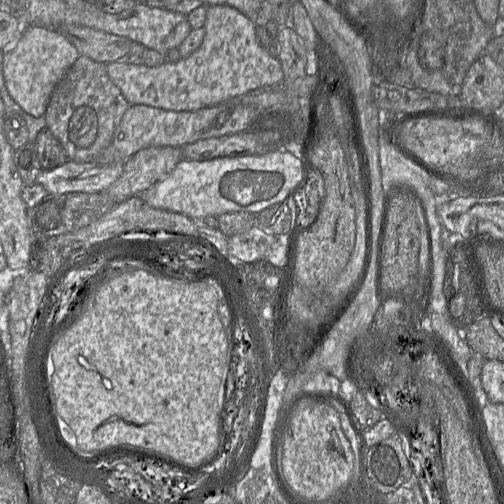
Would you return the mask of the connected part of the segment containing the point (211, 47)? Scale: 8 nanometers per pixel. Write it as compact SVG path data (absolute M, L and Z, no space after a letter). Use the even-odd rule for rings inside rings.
M228 5L208 6L201 46L188 57L149 67L140 62L111 62L106 65L111 81L119 88L130 105L145 105L167 111L186 112L212 107L264 86L281 83L283 69L277 57L270 55L259 43L254 22Z

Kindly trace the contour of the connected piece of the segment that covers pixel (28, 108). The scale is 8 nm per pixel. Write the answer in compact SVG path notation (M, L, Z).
M27 26L15 43L3 51L3 75L10 96L28 114L44 116L54 89L79 56L76 47L56 29Z

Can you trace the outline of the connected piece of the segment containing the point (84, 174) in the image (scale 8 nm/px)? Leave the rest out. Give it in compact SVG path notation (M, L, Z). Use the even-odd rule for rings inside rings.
M68 161L53 169L42 169L36 177L50 194L105 193L122 174L124 163L99 165Z

